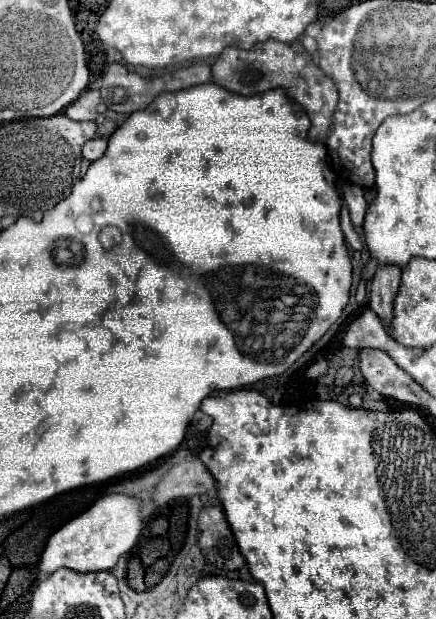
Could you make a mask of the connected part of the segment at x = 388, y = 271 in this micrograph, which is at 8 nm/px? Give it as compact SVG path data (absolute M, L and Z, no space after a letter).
M381 265L377 267L377 273L371 281L371 293L369 293L369 309L377 313L381 319L385 331L391 331L393 321L393 301L399 291L399 277L401 269L393 265Z

